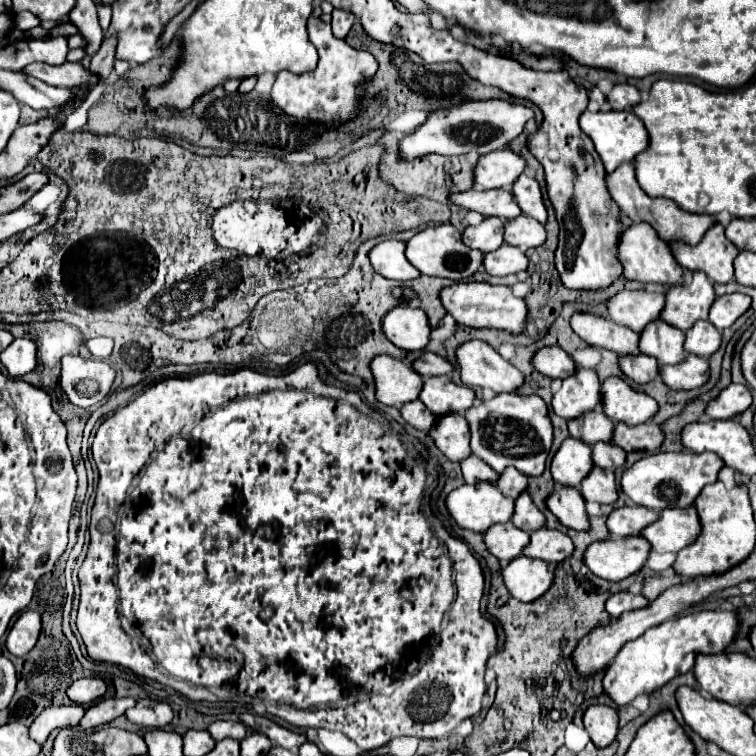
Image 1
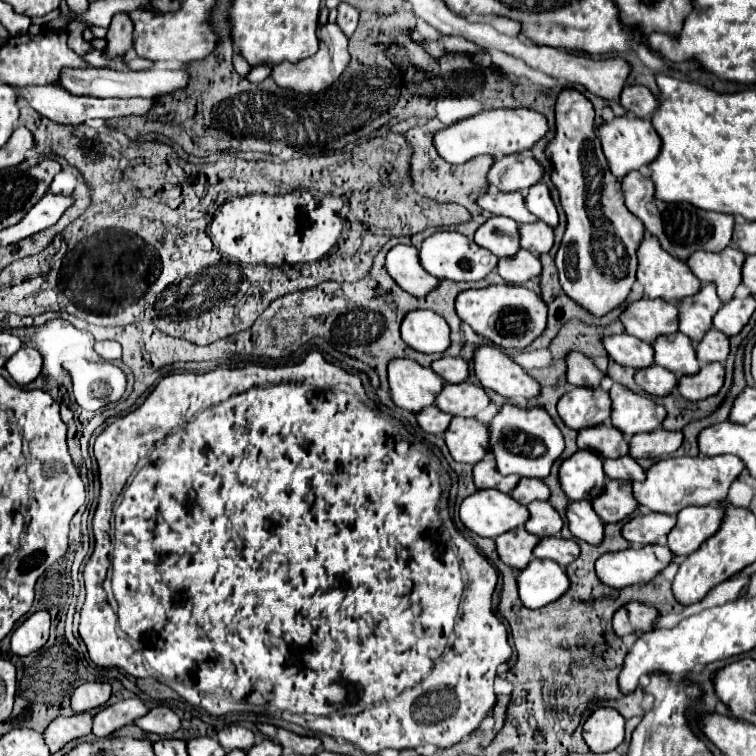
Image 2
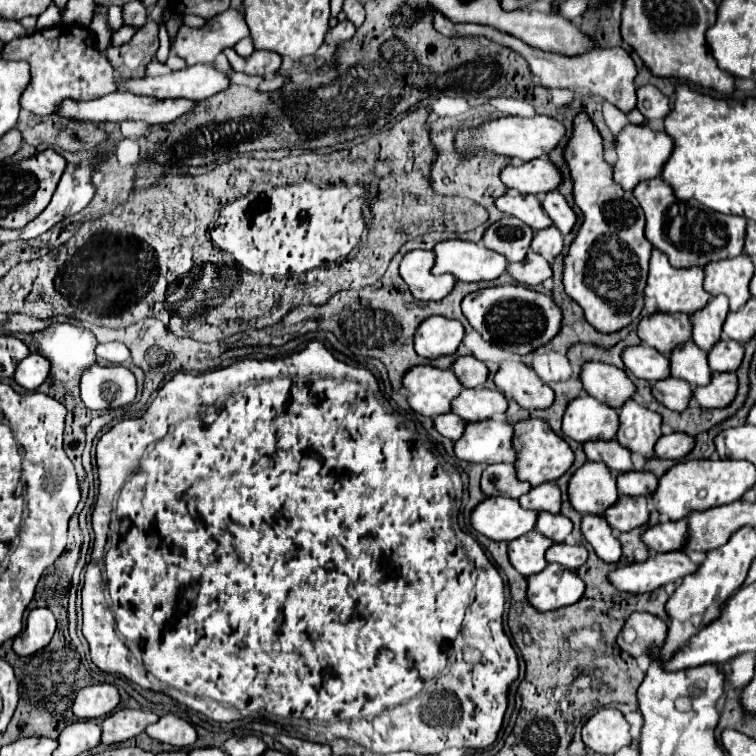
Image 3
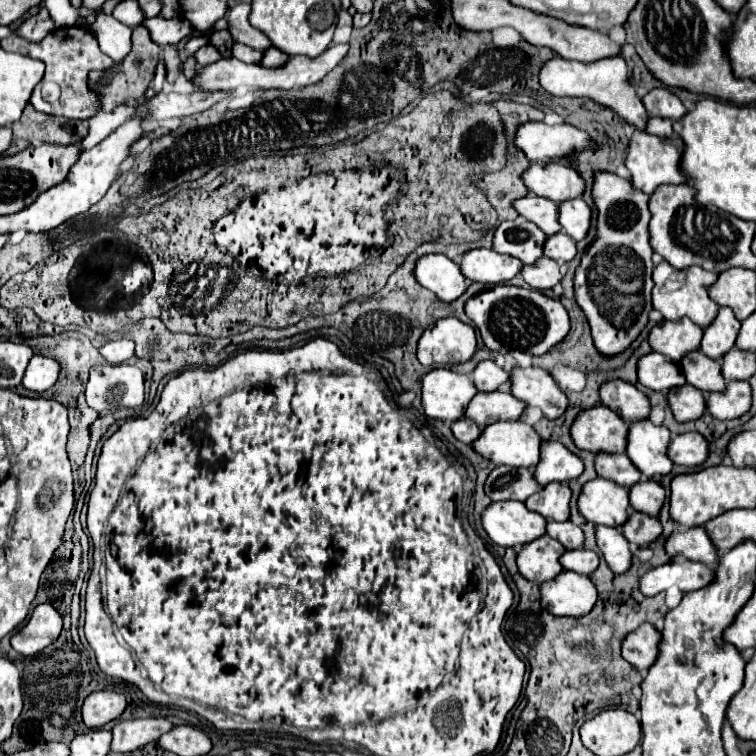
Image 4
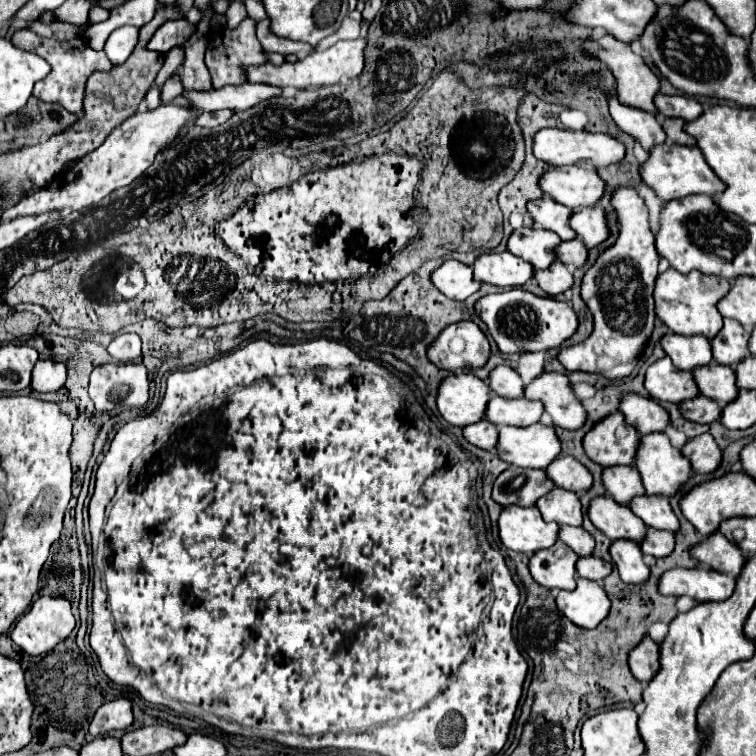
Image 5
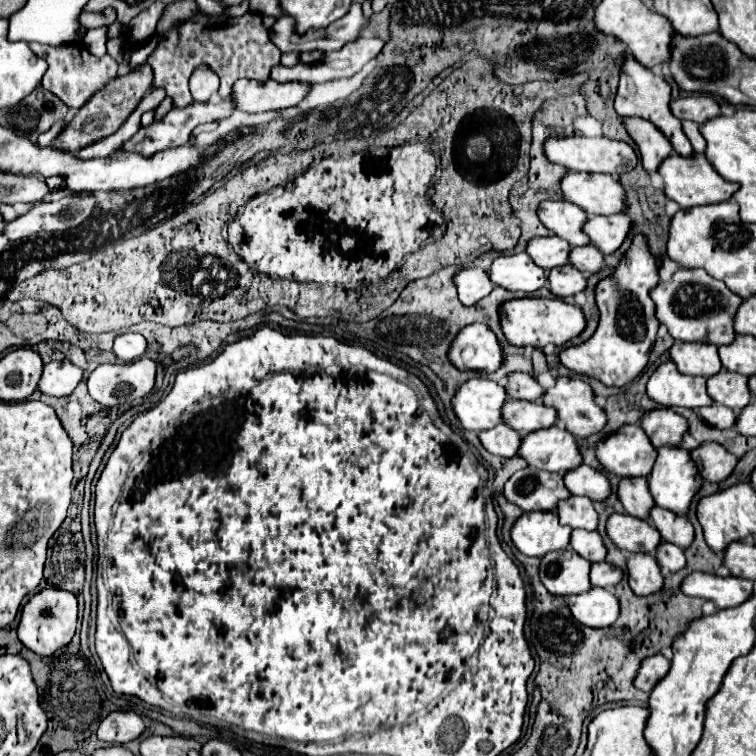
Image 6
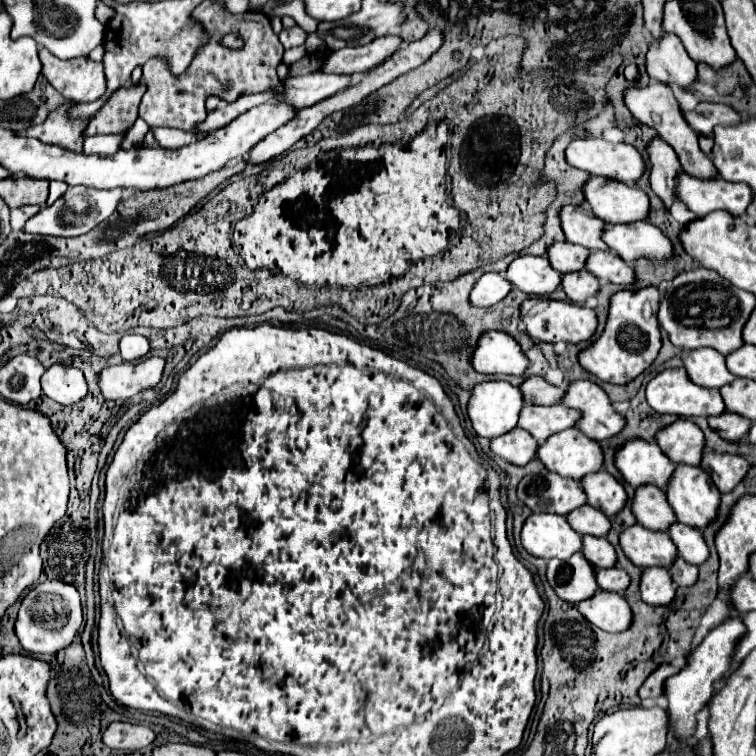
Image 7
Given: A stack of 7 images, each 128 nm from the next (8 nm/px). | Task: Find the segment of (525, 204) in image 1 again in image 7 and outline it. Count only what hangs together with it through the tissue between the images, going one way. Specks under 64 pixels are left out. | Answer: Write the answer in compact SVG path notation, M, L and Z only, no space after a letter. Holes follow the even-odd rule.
M648 222L632 224L608 224L604 230L604 242L610 250L616 250L624 262L638 258L646 260L670 260L674 258L674 244L656 226Z

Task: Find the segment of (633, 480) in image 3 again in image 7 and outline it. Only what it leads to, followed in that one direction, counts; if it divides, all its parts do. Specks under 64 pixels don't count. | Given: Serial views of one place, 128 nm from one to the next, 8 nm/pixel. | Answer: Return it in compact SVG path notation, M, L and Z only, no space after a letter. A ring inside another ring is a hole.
M676 522L670 530L668 530L672 542L676 544L680 556L688 562L688 564L694 564L694 566L700 566L708 560L710 556L710 550L704 542L704 536L700 530L696 528L688 528L686 524L680 524Z

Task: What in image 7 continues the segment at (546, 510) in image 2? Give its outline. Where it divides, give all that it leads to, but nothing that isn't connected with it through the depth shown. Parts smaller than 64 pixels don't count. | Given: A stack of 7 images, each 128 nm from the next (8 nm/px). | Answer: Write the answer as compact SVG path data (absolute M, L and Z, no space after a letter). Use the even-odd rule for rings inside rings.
M584 536L582 554L596 568L612 568L616 564L616 550L614 550L614 546L606 538Z

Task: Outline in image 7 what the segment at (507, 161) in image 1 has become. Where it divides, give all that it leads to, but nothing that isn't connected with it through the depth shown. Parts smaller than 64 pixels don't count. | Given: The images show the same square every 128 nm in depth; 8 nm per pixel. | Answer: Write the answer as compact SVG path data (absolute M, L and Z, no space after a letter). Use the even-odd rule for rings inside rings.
M592 176L584 186L584 196L592 206L592 212L608 224L646 220L650 212L650 200L644 190L604 176Z

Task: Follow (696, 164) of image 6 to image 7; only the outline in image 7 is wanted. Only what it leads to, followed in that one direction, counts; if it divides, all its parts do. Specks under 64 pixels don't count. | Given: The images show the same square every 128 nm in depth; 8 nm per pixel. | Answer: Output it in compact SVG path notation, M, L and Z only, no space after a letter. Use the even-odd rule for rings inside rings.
M680 174L676 186L678 198L696 214L706 216L714 210L726 210L732 216L742 216L752 202L752 190L746 184L726 182L722 178L716 180L696 180L688 174Z

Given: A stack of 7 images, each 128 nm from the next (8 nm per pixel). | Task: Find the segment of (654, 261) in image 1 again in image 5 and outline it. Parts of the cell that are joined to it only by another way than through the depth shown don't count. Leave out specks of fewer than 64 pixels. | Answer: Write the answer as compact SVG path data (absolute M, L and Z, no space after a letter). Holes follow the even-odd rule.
M674 268L666 270L658 276L654 288L656 300L656 316L680 336L694 336L702 334L706 338L714 338L722 330L722 316L718 312L718 302L728 294L732 284L720 276L706 276L702 272L692 270L690 274L682 274Z

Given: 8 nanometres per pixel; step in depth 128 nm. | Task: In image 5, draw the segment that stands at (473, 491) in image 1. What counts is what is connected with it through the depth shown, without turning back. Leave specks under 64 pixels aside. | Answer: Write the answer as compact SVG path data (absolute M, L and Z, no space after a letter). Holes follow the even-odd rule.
M504 508L498 520L500 540L506 548L524 552L528 556L538 550L550 548L558 540L560 526L556 522L544 522L538 508Z

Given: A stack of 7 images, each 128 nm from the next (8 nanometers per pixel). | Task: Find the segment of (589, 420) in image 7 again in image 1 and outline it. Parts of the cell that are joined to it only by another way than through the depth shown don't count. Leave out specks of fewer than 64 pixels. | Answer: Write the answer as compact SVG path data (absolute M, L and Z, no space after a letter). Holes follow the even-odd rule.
M470 340L458 350L462 384L500 392L516 392L524 384L524 374L504 360L488 342Z

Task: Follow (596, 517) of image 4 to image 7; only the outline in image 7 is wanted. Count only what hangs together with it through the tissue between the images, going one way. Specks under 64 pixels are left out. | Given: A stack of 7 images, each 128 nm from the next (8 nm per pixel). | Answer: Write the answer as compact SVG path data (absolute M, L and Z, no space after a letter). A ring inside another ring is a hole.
M640 524L626 528L620 534L620 544L624 554L638 568L670 568L678 558L678 550L666 532L648 532Z

